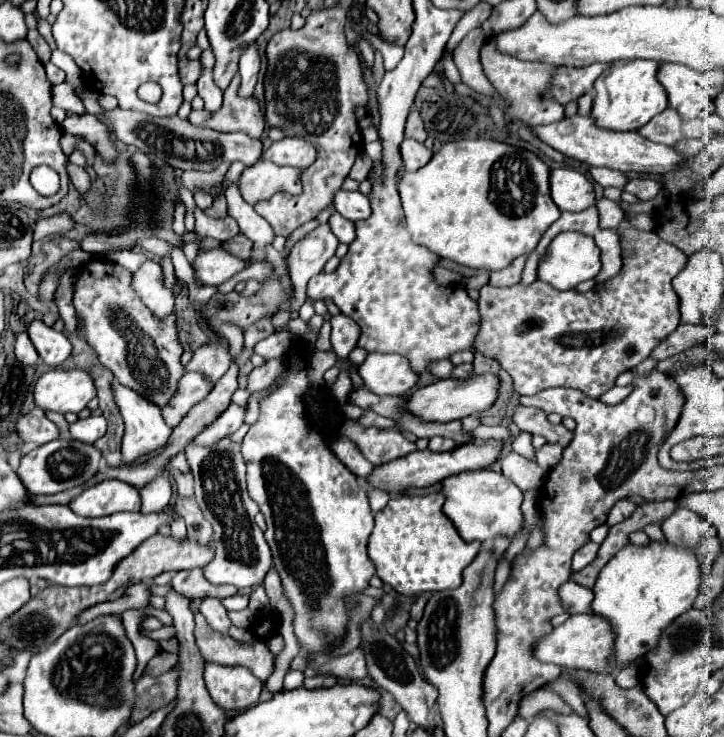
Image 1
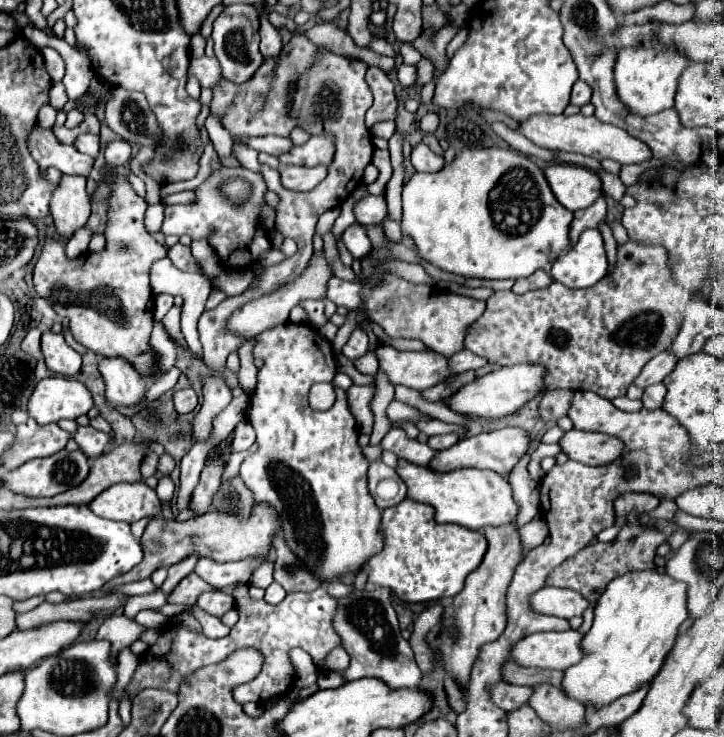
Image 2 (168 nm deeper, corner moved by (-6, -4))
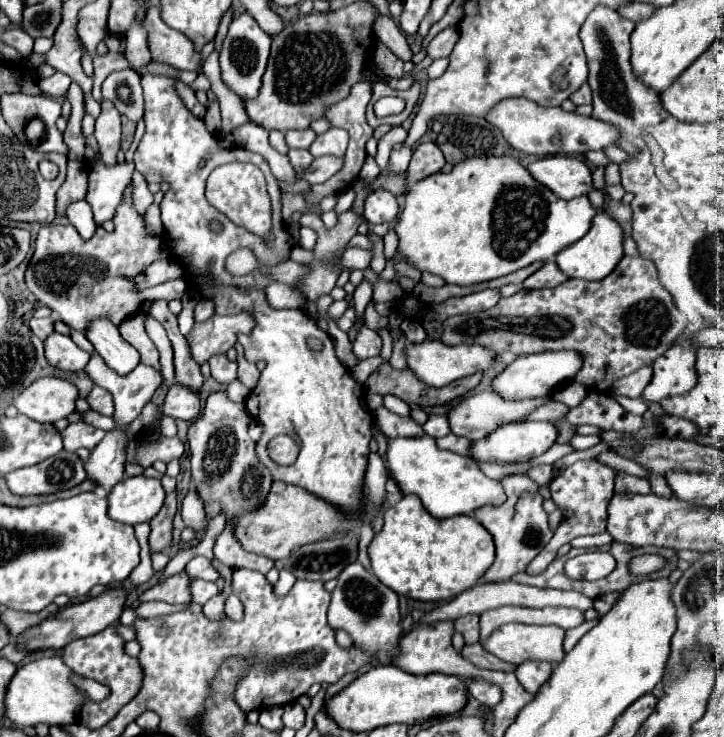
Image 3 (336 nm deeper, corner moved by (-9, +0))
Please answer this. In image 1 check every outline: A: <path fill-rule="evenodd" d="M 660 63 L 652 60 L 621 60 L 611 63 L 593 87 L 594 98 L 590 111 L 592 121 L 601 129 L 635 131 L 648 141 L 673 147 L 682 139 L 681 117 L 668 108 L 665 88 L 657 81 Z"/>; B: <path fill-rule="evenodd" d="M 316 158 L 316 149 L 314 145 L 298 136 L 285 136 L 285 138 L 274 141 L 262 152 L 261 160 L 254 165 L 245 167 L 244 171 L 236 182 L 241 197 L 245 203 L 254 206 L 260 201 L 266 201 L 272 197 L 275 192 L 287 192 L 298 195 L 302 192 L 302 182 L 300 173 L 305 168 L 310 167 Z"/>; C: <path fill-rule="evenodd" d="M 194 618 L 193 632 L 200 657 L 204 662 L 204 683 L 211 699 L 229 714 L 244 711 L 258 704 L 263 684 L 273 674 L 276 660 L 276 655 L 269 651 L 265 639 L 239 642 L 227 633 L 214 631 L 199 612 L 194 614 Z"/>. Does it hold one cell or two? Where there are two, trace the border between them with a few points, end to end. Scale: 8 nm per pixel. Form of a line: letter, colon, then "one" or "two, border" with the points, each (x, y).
A: two, border (668, 108), (656, 114), (635, 131)
B: two, border (261, 159), (271, 160), (276, 164), (294, 166), (301, 170)
C: two, border (204, 664), (206, 662), (217, 662), (220, 664), (244, 666), (263, 683)

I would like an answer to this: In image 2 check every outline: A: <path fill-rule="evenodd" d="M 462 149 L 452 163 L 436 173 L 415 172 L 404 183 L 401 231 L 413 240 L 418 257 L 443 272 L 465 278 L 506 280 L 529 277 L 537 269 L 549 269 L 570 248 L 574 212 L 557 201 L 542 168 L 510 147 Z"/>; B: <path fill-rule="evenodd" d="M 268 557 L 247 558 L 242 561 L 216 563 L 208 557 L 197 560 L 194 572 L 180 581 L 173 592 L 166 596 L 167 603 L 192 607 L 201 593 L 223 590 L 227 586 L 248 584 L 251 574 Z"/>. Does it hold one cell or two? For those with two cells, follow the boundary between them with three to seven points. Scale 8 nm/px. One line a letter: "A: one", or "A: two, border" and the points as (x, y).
A: one
B: two, border (193, 572), (204, 580), (214, 589)

